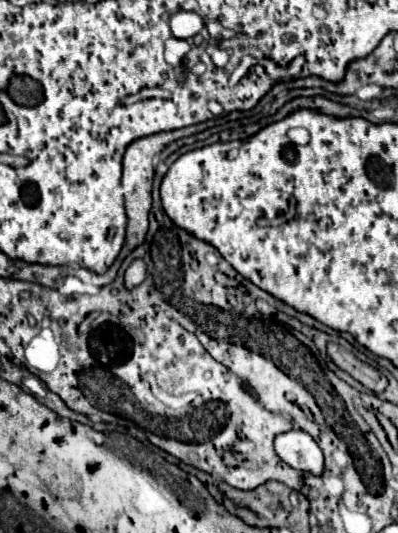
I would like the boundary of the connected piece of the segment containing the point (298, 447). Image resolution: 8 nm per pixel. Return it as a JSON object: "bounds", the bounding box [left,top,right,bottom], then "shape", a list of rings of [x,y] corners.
{"bounds":[274,431,324,473],"shape":[[[286,431],[274,439],[274,449],[288,465],[300,471],[322,473],[324,457],[318,443],[304,431]]]}

